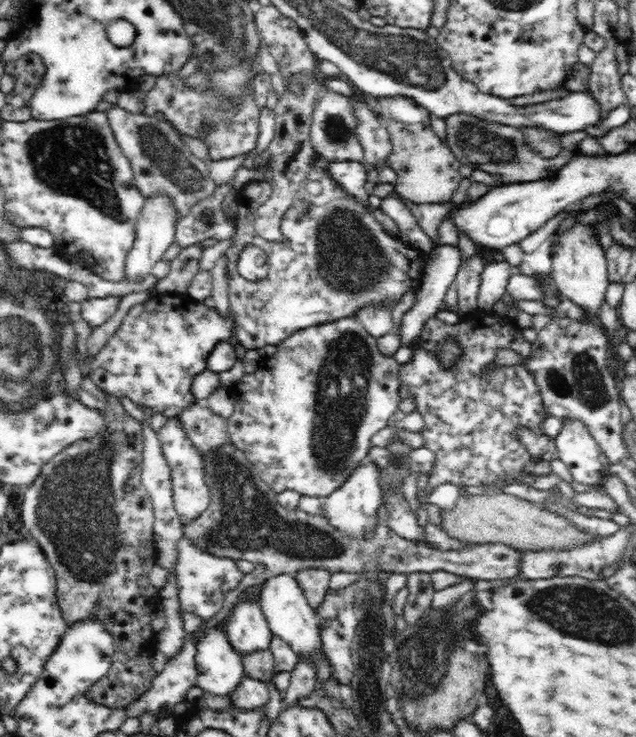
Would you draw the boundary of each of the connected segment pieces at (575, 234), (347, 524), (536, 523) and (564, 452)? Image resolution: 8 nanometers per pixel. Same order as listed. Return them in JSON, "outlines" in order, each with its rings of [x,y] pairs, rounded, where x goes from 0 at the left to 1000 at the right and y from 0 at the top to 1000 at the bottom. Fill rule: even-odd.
{"outlines":[[[[899,305],[876,322],[874,336],[866,345],[868,376],[881,402],[915,417],[925,429],[940,426],[940,419],[951,408],[954,388],[961,384],[951,342],[942,323],[923,305]]],[[[574,626],[541,658],[522,668],[516,676],[508,677],[506,700],[527,719],[538,722],[546,730],[572,733],[577,727],[585,729],[599,712],[594,695],[602,688],[604,676],[594,659],[594,649],[597,649],[594,635],[591,628]]],[[[770,666],[770,673],[726,673],[717,684],[717,692],[695,695],[697,719],[704,729],[720,731],[734,739],[792,738],[814,748],[858,748],[874,744],[890,748],[892,744],[912,738],[940,735],[947,727],[934,727],[906,718],[890,703],[871,695],[854,692],[844,684],[819,678],[813,673]]],[[[887,569],[887,579],[874,592],[876,619],[895,635],[904,654],[939,659],[948,634],[943,609],[921,577],[906,569]]]]}

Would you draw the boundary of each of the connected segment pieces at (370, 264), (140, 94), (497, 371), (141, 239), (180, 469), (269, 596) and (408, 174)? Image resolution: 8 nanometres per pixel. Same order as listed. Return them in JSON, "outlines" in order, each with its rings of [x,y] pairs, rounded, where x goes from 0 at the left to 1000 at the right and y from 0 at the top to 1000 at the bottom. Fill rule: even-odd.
{"outlines":[[[[495,206],[492,228],[473,247],[461,277],[437,301],[447,326],[425,328],[406,320],[399,313],[396,285],[417,275],[426,263],[426,250],[420,244],[398,246],[373,261],[376,281],[369,304],[369,327],[355,341],[358,347],[358,377],[362,377],[362,417],[358,423],[369,437],[369,456],[388,474],[412,475],[414,469],[437,469],[465,449],[506,442],[536,431],[560,431],[566,419],[575,415],[605,415],[613,423],[642,396],[653,396],[660,381],[664,362],[675,343],[651,338],[621,318],[607,315],[585,290],[583,281],[544,261],[516,232],[516,221],[505,220],[506,213]],[[390,332],[409,335],[421,346],[421,372],[407,381],[387,380],[374,369],[374,351],[381,338]]],[[[274,100],[245,104],[242,119],[233,126],[228,123],[201,123],[190,119],[190,128],[182,142],[206,153],[214,153],[219,147],[217,134],[228,134],[228,156],[242,156],[255,152],[261,163],[286,182],[313,186],[325,195],[333,218],[362,216],[388,210],[403,201],[406,187],[406,160],[409,151],[403,145],[398,130],[390,130],[379,138],[377,147],[365,147],[347,130],[330,125],[311,125],[289,114],[289,109],[277,106]]],[[[682,430],[670,436],[660,461],[648,469],[649,480],[643,491],[629,495],[629,545],[642,540],[649,541],[649,558],[659,559],[667,571],[667,578],[659,586],[667,598],[665,605],[676,609],[686,623],[682,632],[671,642],[673,673],[693,657],[712,657],[720,665],[730,665],[736,659],[791,662],[805,655],[824,655],[822,647],[835,643],[825,636],[841,620],[832,615],[827,604],[816,598],[816,586],[830,582],[846,593],[858,590],[852,583],[852,574],[865,562],[854,554],[846,522],[825,494],[792,497],[780,491],[781,476],[786,472],[811,476],[822,487],[835,479],[835,465],[824,460],[819,448],[811,450],[805,445],[792,445],[789,450],[777,450],[774,445],[745,445],[739,440],[708,441]],[[701,457],[719,461],[728,469],[726,483],[708,503],[693,499],[689,486],[692,464]]],[[[242,266],[228,273],[222,294],[215,301],[215,313],[209,335],[198,349],[195,380],[223,381],[239,370],[248,353],[255,353],[266,334],[275,330],[277,305],[281,294],[275,293],[275,278],[264,266]]],[[[263,566],[247,590],[256,617],[269,635],[274,688],[289,715],[321,697],[332,684],[330,666],[321,654],[318,616],[294,593],[281,566]]],[[[453,779],[432,780],[431,784],[418,787],[410,795],[407,811],[410,811],[407,814],[410,826],[429,862],[440,866],[447,874],[453,874],[453,878],[470,894],[487,900],[487,905],[497,910],[498,928],[508,929],[519,921],[528,921],[524,917],[524,906],[514,897],[513,885],[509,885],[509,872],[506,872],[497,829],[481,815],[480,802],[469,794],[467,787]]],[[[597,132],[596,134],[596,156],[602,160],[618,198],[613,214],[608,216],[608,224],[619,229],[624,236],[621,246],[623,263],[637,273],[645,273],[654,278],[711,274],[711,265],[717,261],[726,244],[726,239],[722,233],[725,224],[708,204],[708,199],[695,193],[686,180],[682,180],[676,168],[682,157],[673,152],[671,148],[667,148],[665,144],[646,137],[646,134],[640,132]]]]}

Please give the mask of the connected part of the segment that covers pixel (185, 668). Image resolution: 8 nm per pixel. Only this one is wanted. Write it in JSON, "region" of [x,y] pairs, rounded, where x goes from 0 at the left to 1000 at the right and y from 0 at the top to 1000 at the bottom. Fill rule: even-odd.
{"region":[[[294,862],[285,886],[277,891],[259,891],[258,908],[241,920],[239,934],[208,954],[208,969],[219,972],[226,963],[255,969],[292,951],[296,938],[310,931],[308,887],[305,863]]]}

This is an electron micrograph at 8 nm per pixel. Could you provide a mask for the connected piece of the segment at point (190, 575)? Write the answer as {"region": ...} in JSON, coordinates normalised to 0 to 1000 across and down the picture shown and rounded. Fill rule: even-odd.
{"region":[[[288,727],[278,734],[277,767],[270,771],[275,792],[288,830],[310,833],[321,843],[333,839],[349,825],[352,807],[368,801],[385,782],[363,757],[341,756],[305,739],[302,733]]]}

